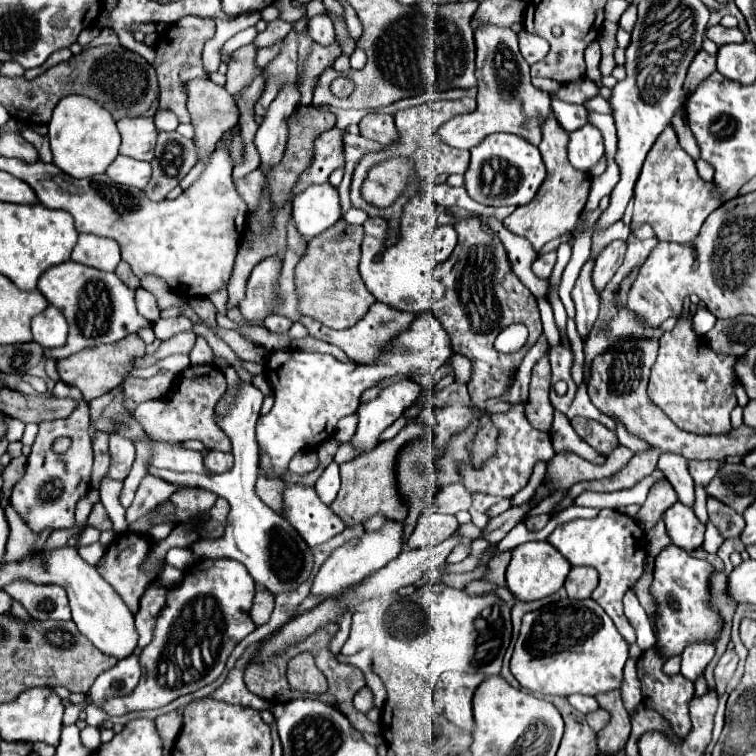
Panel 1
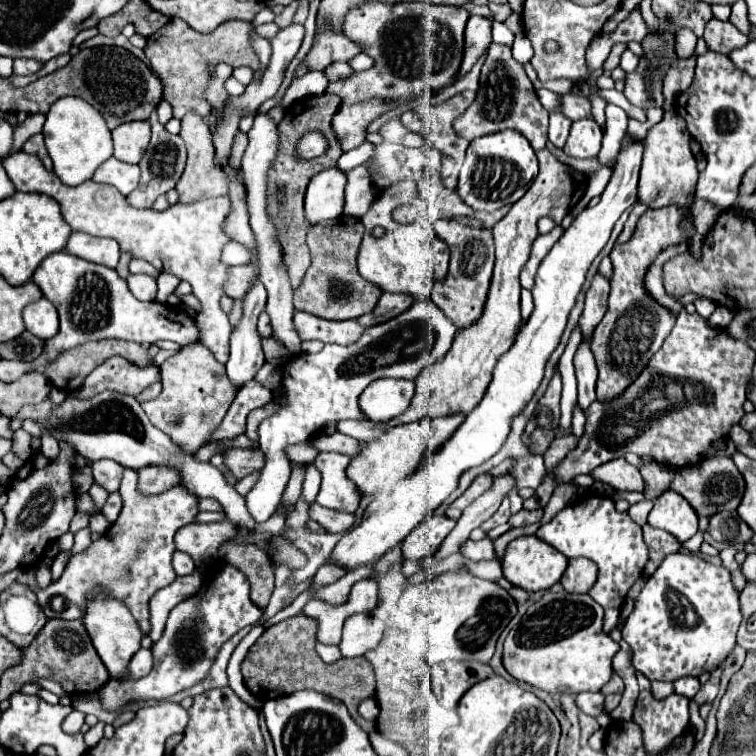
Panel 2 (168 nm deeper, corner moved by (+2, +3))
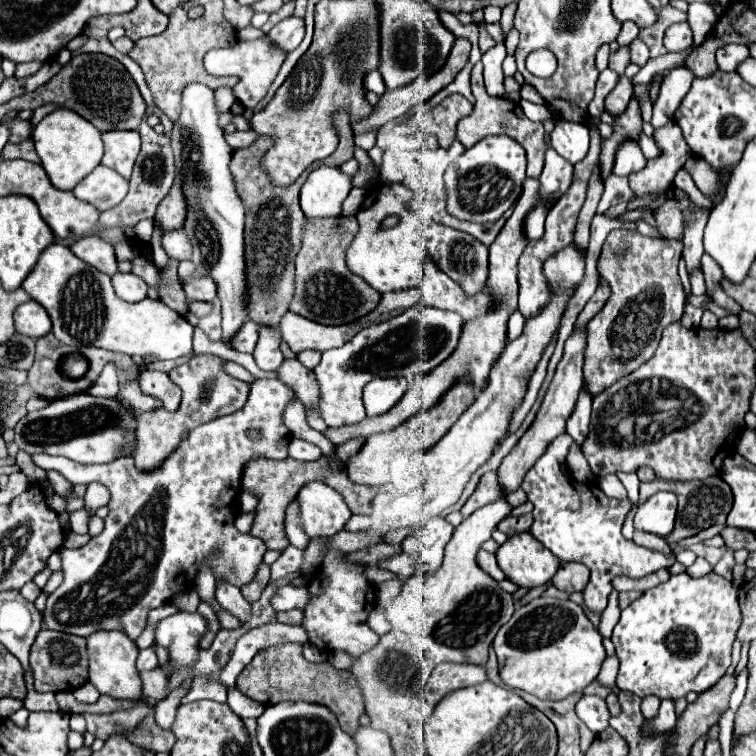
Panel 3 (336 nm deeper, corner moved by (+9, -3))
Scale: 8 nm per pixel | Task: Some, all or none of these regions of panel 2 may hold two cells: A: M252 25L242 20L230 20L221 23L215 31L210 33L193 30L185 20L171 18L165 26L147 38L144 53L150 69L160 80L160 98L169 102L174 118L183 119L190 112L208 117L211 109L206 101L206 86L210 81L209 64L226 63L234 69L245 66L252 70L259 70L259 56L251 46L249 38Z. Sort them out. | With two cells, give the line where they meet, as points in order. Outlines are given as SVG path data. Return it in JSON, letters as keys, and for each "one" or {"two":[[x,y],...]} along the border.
{"A":"one"}

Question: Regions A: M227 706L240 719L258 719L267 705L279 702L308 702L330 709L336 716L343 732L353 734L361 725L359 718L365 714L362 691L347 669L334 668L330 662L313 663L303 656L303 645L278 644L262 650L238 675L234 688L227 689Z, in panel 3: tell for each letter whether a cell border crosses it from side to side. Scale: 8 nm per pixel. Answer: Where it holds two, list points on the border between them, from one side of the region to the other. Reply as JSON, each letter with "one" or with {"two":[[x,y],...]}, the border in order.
{"A":{"two":[[235,686],[245,695],[266,705]]}}

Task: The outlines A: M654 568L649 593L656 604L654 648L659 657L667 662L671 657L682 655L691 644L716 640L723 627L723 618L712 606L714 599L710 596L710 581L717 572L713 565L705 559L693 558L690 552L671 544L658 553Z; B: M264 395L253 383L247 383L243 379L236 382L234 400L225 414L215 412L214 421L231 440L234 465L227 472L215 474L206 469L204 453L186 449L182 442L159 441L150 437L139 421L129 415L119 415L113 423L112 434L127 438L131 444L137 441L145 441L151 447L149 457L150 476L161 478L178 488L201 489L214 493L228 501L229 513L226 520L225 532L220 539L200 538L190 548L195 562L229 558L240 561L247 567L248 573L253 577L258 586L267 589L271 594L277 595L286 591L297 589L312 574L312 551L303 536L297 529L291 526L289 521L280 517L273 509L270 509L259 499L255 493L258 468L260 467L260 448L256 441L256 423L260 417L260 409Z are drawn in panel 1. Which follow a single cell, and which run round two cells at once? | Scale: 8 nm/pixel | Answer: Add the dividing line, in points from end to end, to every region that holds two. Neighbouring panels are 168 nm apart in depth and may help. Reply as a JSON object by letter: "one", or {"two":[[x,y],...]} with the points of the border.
{"A":"one","B":"one"}

